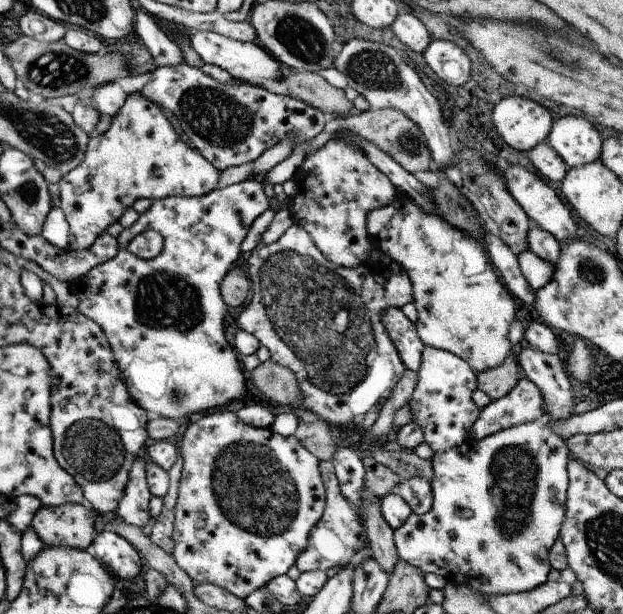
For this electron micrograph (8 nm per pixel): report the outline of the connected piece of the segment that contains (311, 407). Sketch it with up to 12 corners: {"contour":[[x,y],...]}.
{"contour":[[260,242],[238,326],[300,405],[367,433],[406,371],[409,275]]}

